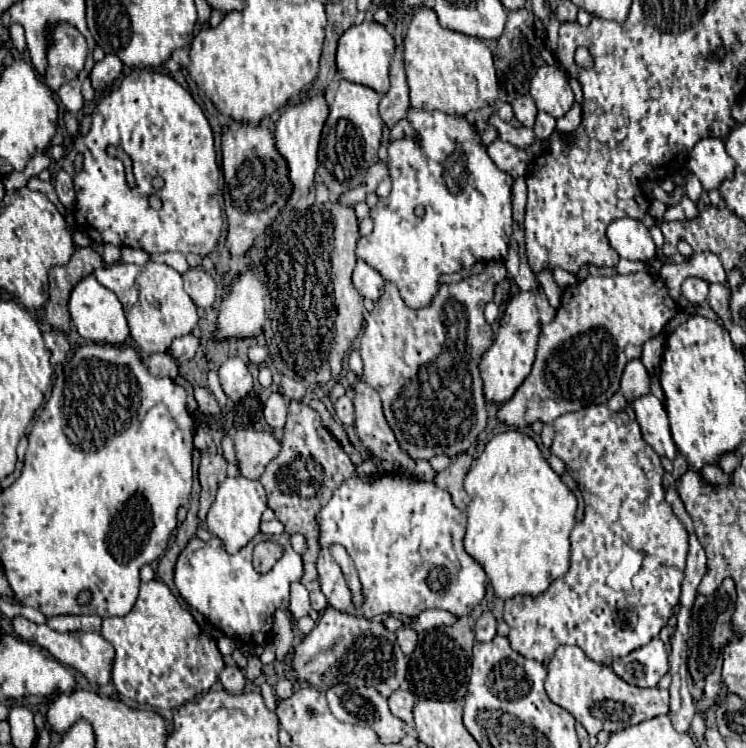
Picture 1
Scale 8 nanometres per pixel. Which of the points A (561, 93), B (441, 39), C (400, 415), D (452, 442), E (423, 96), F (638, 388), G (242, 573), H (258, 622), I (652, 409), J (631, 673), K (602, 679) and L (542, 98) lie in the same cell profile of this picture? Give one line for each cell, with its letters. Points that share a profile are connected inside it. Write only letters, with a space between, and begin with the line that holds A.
A L
B E
C D
F
G H
I
J
K

